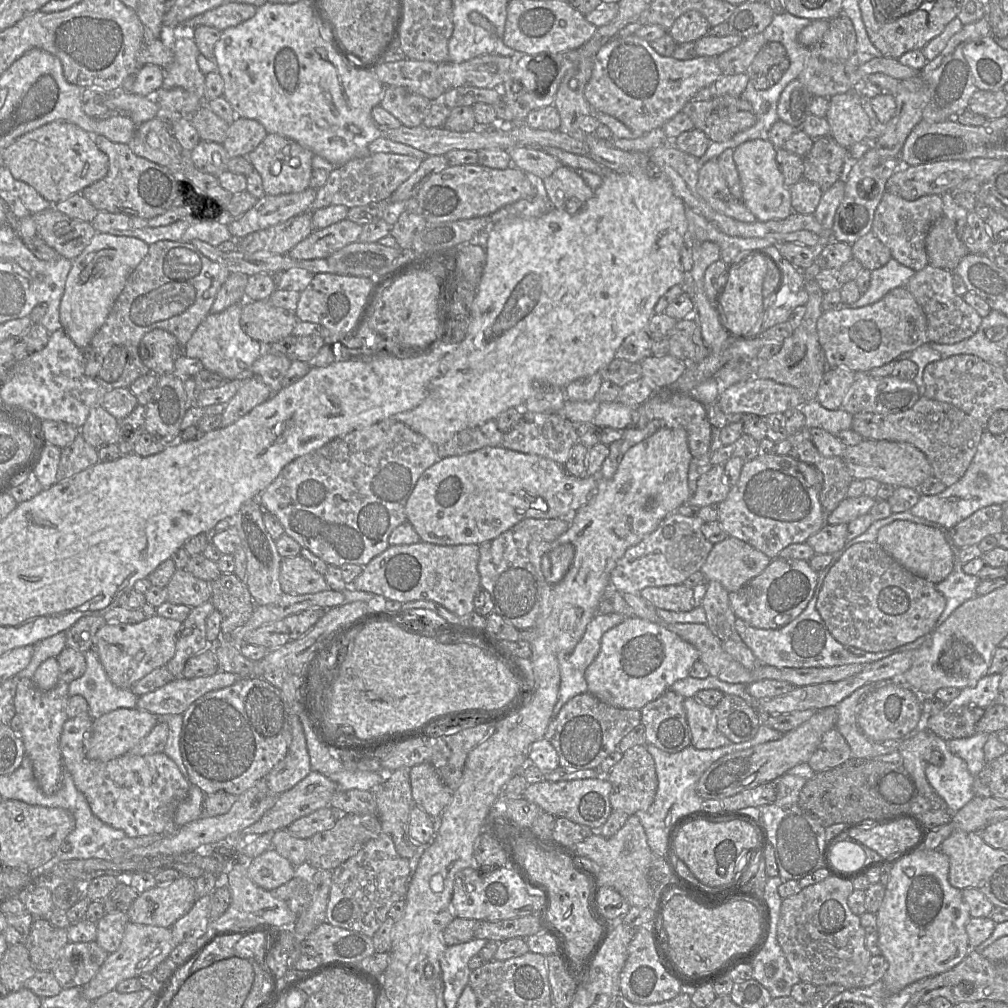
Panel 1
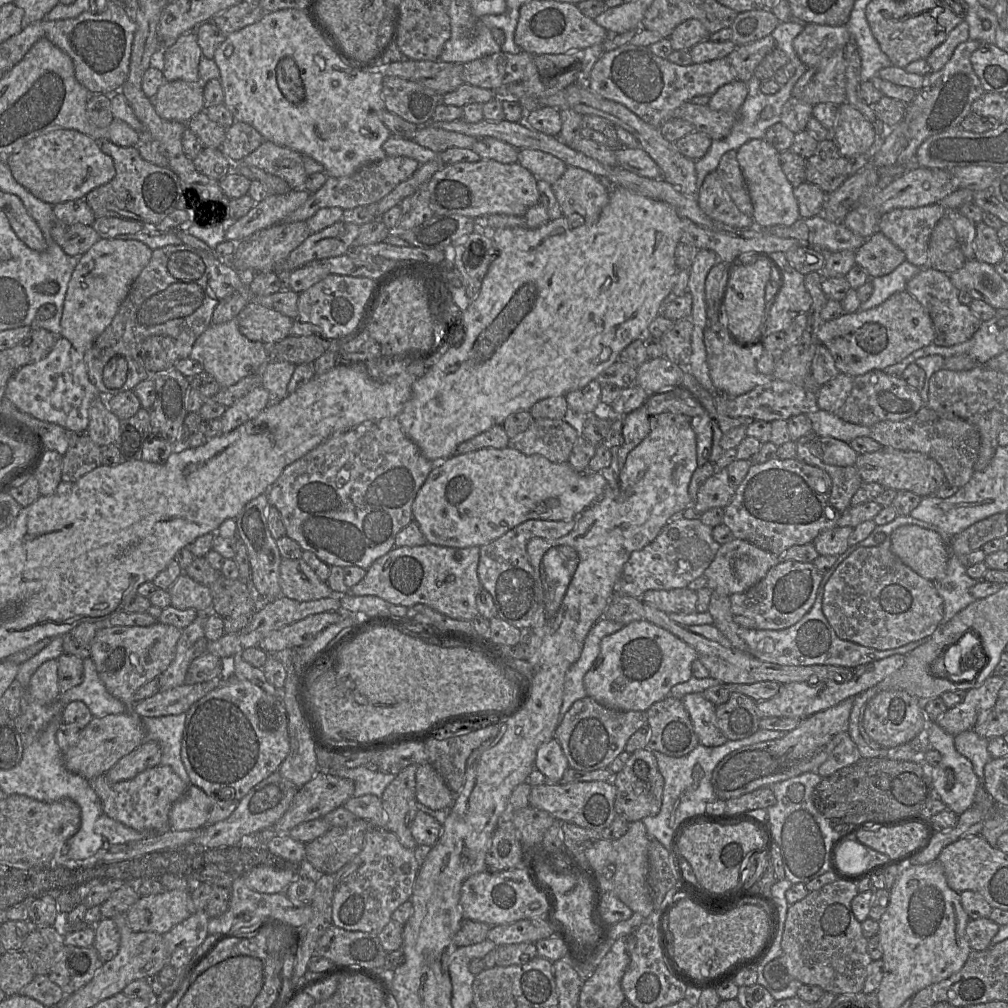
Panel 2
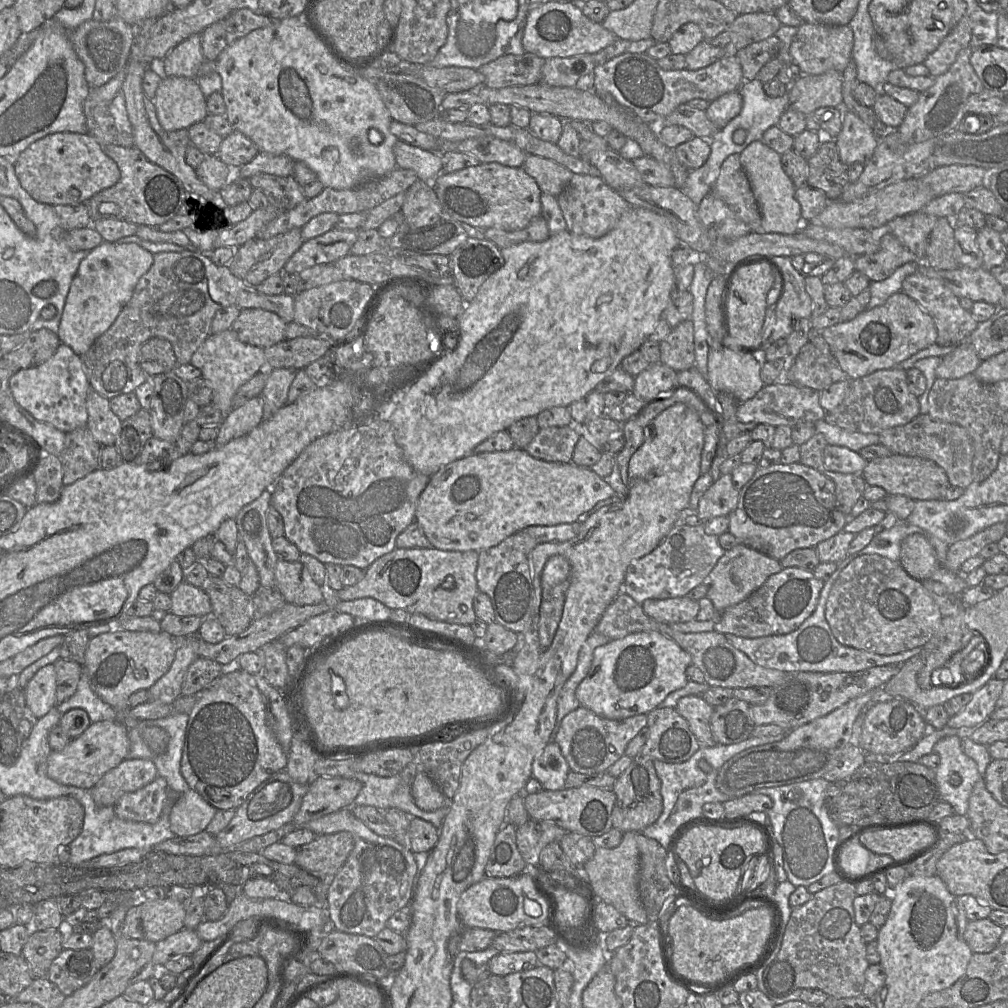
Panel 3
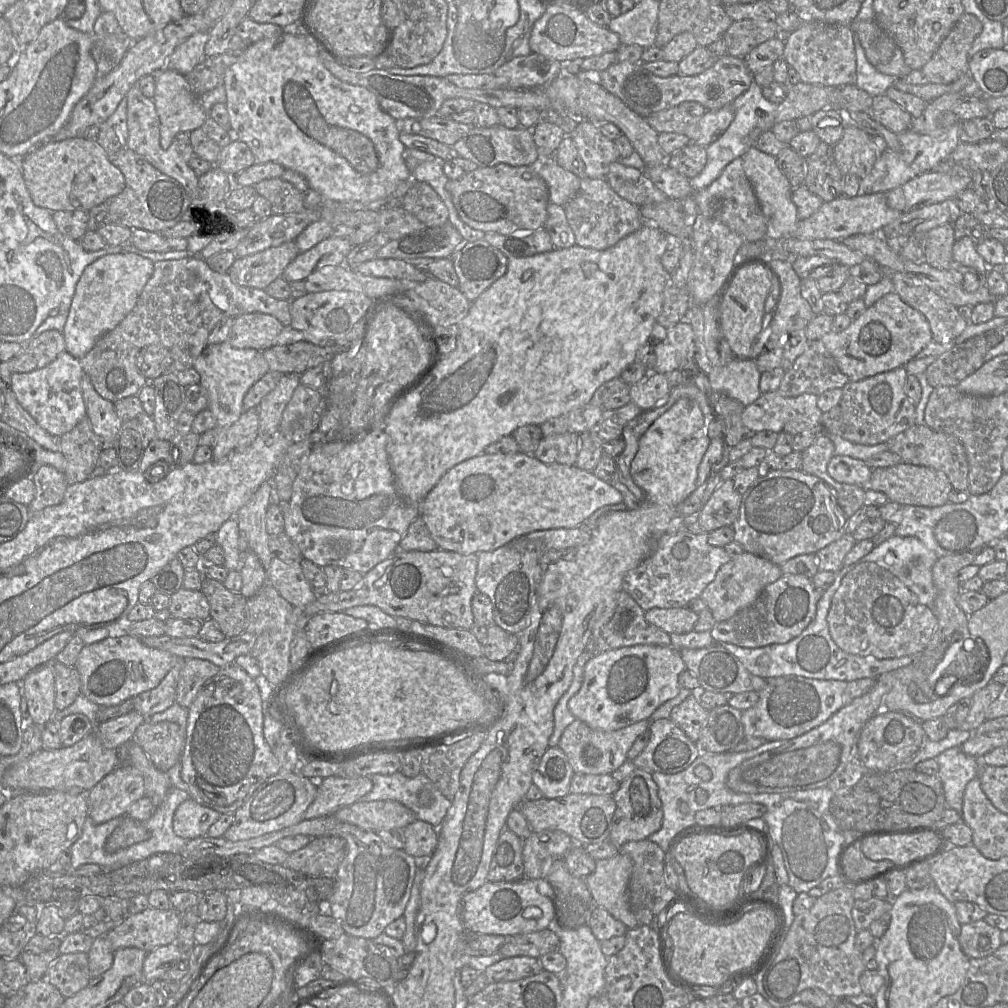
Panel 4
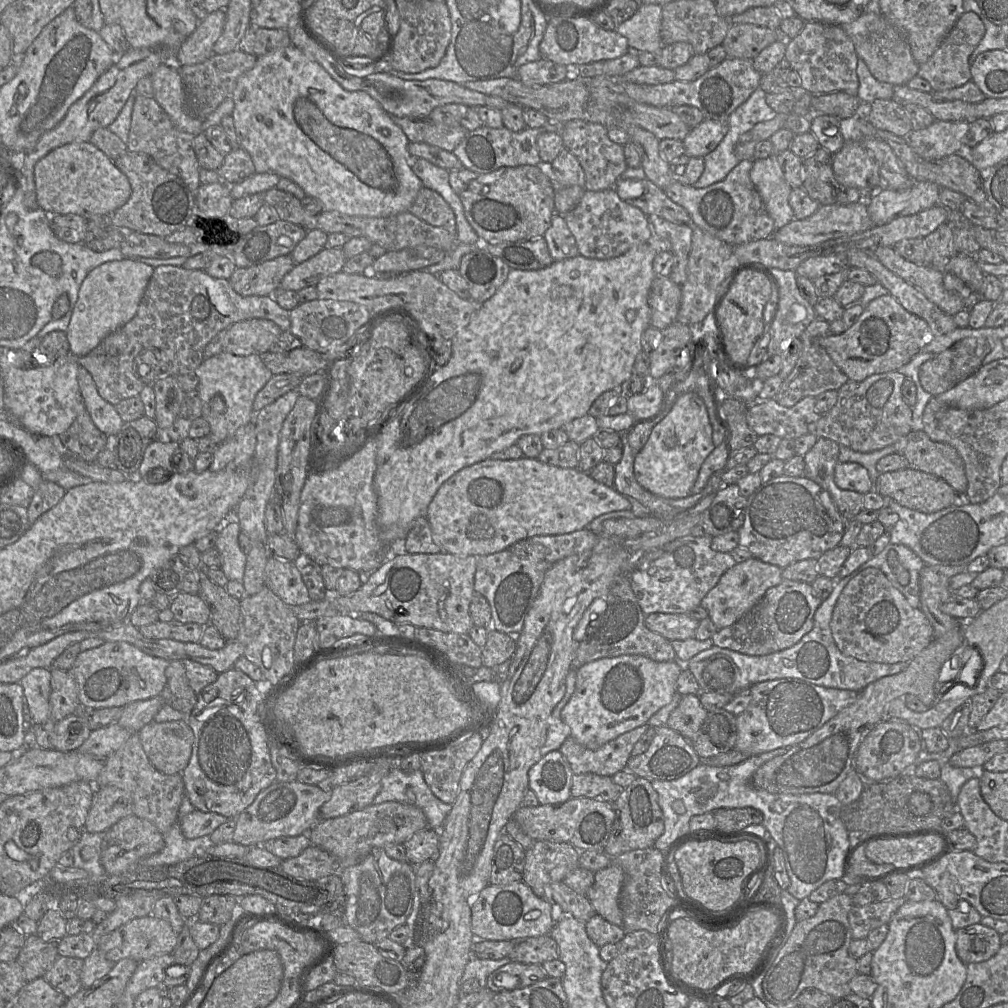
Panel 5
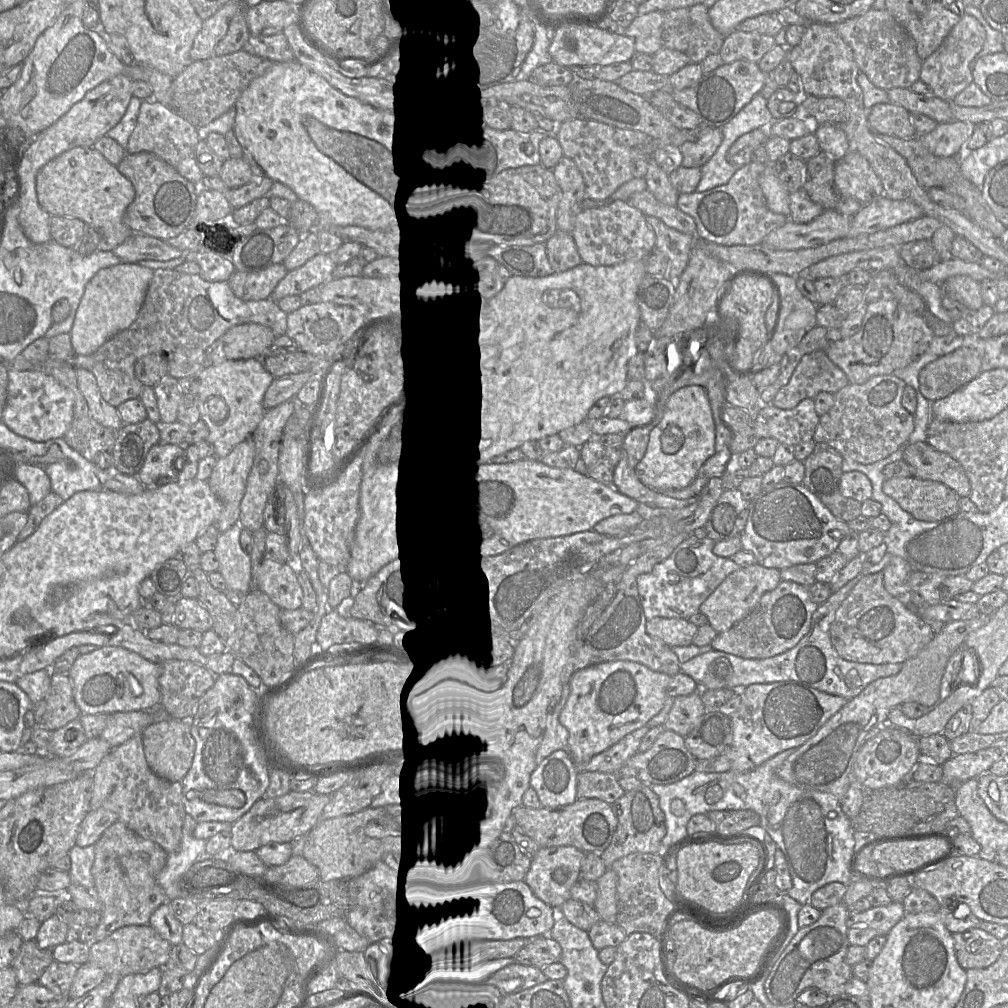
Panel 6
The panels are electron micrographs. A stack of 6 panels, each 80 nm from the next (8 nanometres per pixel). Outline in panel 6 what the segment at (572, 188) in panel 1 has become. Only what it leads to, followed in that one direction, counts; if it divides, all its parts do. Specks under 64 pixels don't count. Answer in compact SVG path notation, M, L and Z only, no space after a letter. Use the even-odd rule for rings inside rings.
M614 200L604 206L580 209L572 230L582 262L594 266L615 265L627 260L646 260L655 249L656 236L646 216L627 201Z

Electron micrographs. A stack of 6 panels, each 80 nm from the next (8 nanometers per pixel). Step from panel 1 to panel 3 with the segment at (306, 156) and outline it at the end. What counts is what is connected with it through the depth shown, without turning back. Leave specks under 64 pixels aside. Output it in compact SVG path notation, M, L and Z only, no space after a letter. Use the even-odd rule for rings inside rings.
M259 152L250 162L235 169L235 175L246 179L259 173L281 177L293 176L294 164L295 161L286 155Z

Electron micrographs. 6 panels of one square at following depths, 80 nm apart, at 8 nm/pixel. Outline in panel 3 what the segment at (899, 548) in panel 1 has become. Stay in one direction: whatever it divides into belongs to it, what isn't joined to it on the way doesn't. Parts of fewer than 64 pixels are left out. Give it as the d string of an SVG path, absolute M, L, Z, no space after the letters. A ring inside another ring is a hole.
M913 533L901 542L900 564L918 581L927 580L933 575L939 563L927 535Z

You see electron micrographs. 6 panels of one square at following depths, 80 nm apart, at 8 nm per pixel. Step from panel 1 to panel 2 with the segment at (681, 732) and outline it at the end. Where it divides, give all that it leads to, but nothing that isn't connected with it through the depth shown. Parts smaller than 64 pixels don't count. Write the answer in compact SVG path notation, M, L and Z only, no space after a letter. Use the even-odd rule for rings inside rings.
M668 695L651 705L646 713L650 737L645 749L681 757L689 754L699 744L681 699Z

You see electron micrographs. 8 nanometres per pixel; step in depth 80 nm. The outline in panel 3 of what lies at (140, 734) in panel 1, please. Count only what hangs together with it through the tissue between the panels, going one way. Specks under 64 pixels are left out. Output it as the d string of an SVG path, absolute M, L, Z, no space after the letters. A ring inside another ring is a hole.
M103 720L91 723L77 738L60 751L53 751L47 760L47 775L52 780L84 789L91 789L109 770L128 757L128 728L121 721Z

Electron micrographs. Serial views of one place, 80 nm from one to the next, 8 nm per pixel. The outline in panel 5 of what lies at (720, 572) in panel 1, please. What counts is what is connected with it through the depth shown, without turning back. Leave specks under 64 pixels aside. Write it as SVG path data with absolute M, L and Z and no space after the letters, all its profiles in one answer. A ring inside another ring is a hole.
M754 557L736 563L721 576L717 585L706 594L700 605L707 610L718 630L728 627L752 609L768 589L781 583L781 571L781 568Z

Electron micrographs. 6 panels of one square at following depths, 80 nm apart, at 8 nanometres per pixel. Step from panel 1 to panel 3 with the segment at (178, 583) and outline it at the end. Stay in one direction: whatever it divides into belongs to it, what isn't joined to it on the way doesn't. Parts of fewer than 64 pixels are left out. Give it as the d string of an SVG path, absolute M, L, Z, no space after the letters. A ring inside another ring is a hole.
M183 580L170 596L170 612L177 616L212 616L210 598L202 588Z

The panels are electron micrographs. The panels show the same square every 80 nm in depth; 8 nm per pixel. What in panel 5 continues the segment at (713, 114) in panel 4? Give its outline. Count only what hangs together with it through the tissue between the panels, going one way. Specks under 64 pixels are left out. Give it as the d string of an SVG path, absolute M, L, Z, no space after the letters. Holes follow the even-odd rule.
M704 119L698 126L691 129L682 140L685 154L704 158L719 145L728 130L728 122Z

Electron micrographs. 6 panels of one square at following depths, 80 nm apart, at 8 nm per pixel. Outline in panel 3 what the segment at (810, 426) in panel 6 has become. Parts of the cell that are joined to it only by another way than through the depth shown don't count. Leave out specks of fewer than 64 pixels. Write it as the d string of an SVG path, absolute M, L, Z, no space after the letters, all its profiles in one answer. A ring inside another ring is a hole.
M781 379L776 383L764 385L751 399L739 402L736 415L743 423L769 424L774 427L787 425L792 428L797 424L814 424L825 419L827 413L821 407L819 399L819 391Z

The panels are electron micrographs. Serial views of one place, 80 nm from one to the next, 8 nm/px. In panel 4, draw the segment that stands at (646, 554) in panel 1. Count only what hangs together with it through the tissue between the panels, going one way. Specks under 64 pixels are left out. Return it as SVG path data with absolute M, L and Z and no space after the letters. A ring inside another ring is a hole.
M685 530L678 531L674 535L665 533L657 540L655 551L626 574L624 589L644 611L652 608L687 607L692 600L701 597L706 586L715 579L720 567L730 559L723 547L712 546L708 543L708 533L706 532L693 534Z

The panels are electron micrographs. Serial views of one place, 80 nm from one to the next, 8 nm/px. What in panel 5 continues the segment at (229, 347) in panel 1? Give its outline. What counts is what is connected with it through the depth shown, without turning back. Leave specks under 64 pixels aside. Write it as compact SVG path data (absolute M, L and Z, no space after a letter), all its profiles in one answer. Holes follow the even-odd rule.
M225 351L218 355L204 359L204 361L194 372L199 378L197 390L202 401L202 417L209 423L210 436L217 444L225 441L241 426L254 421L254 399L257 393L273 376L272 372L263 363L260 354L238 356Z

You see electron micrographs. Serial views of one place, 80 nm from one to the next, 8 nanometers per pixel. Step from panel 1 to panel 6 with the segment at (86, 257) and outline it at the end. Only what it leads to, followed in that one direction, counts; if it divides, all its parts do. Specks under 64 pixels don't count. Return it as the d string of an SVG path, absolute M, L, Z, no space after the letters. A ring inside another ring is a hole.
M121 262L100 269L86 284L70 331L71 344L77 355L89 355L109 338L128 328L143 305L154 270L138 263Z

